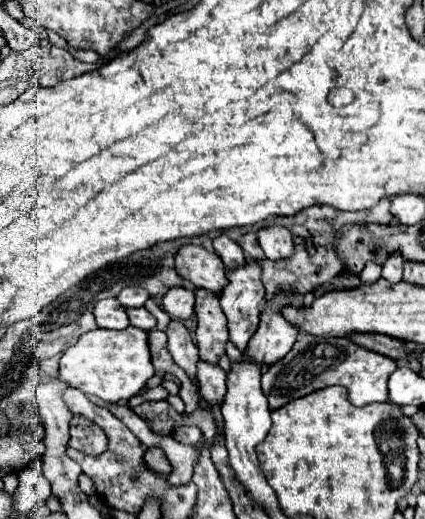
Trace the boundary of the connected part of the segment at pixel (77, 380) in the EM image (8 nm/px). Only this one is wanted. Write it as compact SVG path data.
M127 326L125 330L105 330L105 328L89 330L73 346L65 350L59 362L61 380L105 402L129 400L145 386L145 382L153 374L155 374L155 368L151 364L149 336L147 336L147 330L137 326Z

